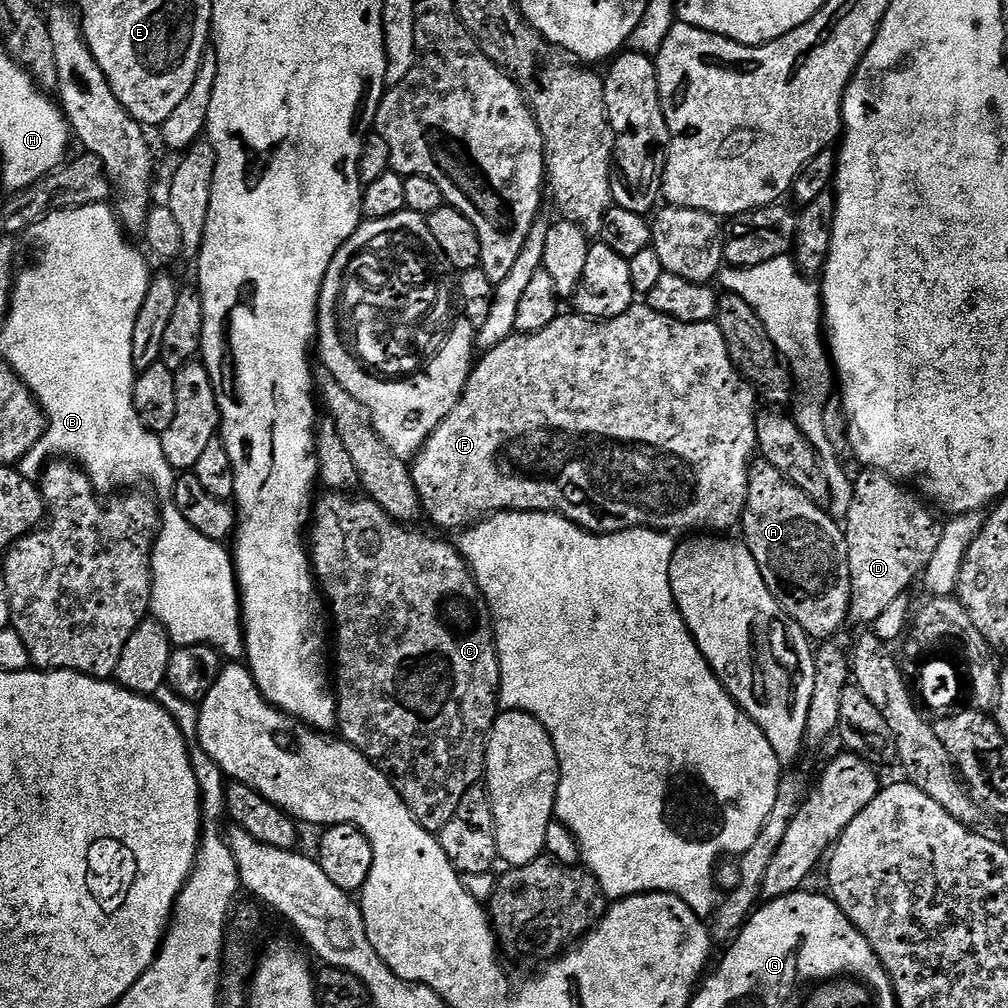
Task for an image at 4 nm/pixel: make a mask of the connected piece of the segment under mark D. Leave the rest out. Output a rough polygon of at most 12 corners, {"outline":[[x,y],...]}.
{"outline":[[879,470],[842,527],[848,610],[872,626],[921,579],[944,524]]}

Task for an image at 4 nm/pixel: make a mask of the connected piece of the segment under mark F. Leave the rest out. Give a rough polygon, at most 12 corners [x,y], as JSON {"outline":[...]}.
{"outline":[[561,314],[411,461],[463,530],[741,523],[758,396],[715,322]]}

